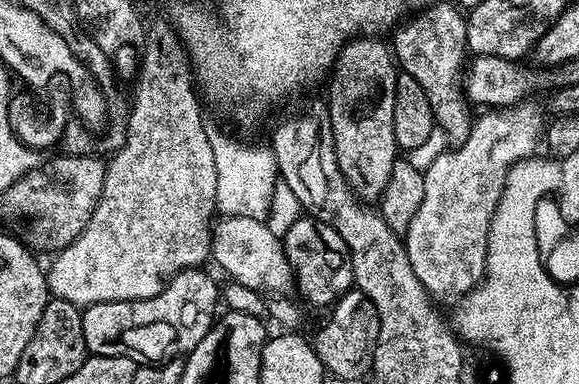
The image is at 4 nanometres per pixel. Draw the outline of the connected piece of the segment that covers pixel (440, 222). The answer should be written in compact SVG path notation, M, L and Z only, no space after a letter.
M520 102L510 108L487 110L483 117L476 119L471 125L467 137L450 150L444 150L431 166L423 171L425 196L421 198L421 206L413 214L405 233L405 243L409 262L413 266L413 274L421 282L428 296L439 300L458 302L467 293L479 285L485 270L487 257L487 235L493 214L499 205L501 194L505 190L507 171L517 162L536 155L535 147L540 147L541 137L545 132L543 112L535 102Z

